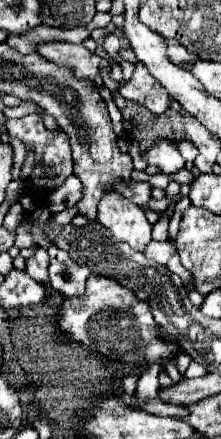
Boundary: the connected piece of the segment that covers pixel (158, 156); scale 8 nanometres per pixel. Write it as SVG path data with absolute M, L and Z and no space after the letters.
M169 139L155 141L147 151L141 151L139 155L147 165L155 165L165 175L173 175L185 167L185 159Z

